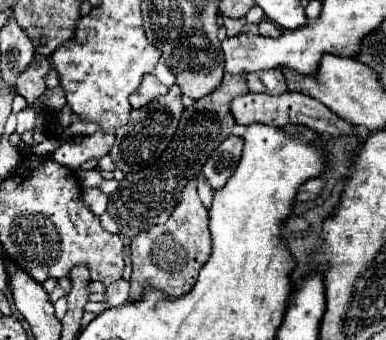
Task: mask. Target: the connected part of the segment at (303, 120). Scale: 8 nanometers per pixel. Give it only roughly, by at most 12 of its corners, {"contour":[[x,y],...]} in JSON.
{"contour":[[247,93],[231,103],[239,125],[305,125],[321,135],[367,131],[305,93]]}

